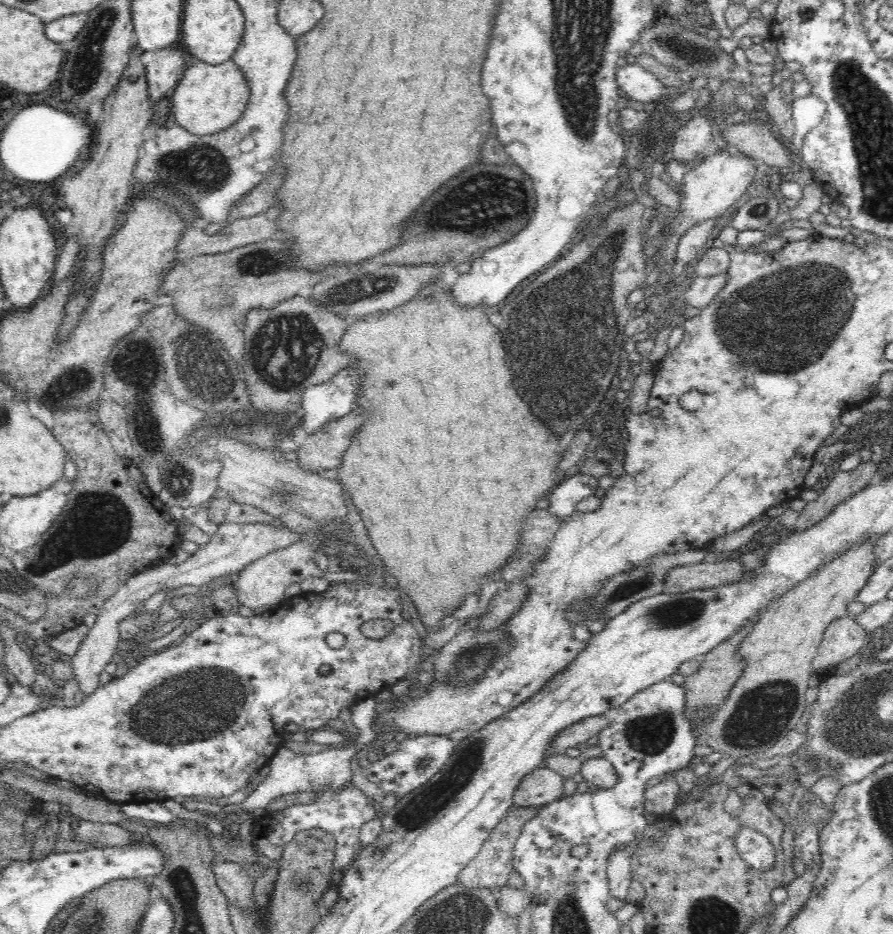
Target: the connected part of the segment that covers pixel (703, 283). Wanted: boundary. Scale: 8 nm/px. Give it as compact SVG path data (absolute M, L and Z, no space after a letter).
M727 273L708 277L696 276L683 294L684 304L694 308L706 308L726 283Z

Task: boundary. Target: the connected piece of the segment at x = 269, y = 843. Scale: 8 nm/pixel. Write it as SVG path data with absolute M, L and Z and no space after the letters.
M347 780L338 790L324 790L324 792L315 792L314 795L316 800L310 804L294 804L284 810L268 812L264 817L257 819L251 828L251 844L263 856L271 860L281 860L286 844L300 831L322 830L329 832L337 844L333 869L346 870L354 863L358 852L365 847L359 837L361 826L381 815L379 802L370 799L351 780Z

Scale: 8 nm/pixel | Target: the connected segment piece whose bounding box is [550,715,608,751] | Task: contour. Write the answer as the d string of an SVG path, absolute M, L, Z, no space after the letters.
M602 715L591 716L588 719L582 719L569 727L563 728L550 741L551 751L563 751L567 748L578 746L598 734L602 729L608 726L608 719Z

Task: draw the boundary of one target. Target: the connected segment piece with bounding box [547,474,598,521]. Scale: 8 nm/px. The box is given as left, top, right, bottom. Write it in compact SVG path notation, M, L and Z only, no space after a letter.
M589 474L574 475L562 480L549 495L548 512L556 515L560 521L568 519L576 512L577 502L582 498L594 495L598 488L598 477Z

